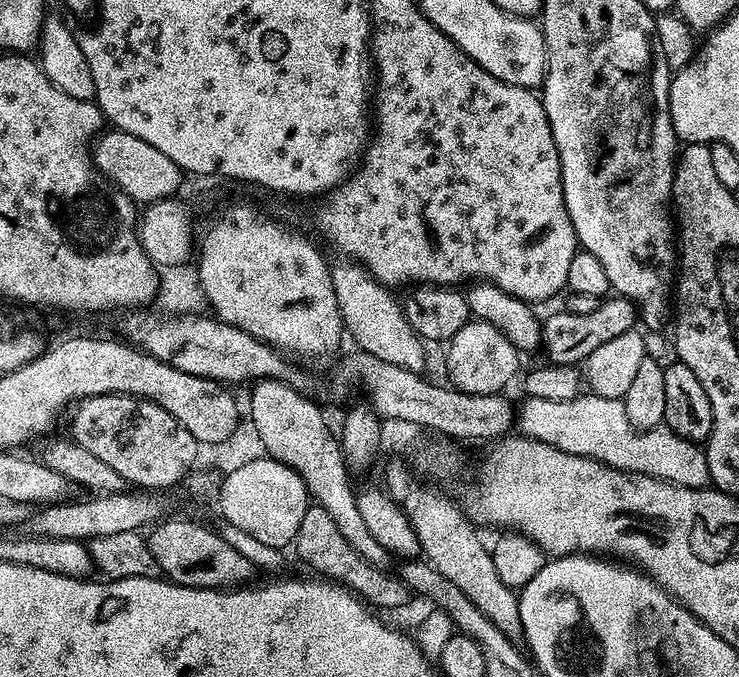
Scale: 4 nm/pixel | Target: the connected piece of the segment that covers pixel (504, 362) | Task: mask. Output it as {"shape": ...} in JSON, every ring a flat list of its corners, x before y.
{"shape":[[473,319,459,328,447,341,448,347,448,376,451,387,475,396,491,396,499,393,504,384,516,372,521,357,515,346,494,326,484,320]]}

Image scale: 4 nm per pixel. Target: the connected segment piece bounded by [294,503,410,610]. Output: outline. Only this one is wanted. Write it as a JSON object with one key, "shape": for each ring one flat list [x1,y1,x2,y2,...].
{"shape":[[313,503,306,514,302,514,302,526,298,526,295,548,297,554,316,571,313,573,331,580,333,584,341,584,373,609,400,608,410,598,409,588,400,580,399,575,392,573,391,576,391,571,370,566,370,562,366,562,366,558,362,558,362,554,358,554,358,550,354,550,346,538,342,538,334,518,330,518,330,514,326,514,326,510,318,503]]}

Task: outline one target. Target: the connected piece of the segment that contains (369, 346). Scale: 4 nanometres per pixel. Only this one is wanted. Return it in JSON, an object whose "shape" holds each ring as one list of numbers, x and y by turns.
{"shape":[[341,261,331,267,330,274,345,333,349,338,351,336,361,351,369,353,372,357,376,357,380,361,390,362,391,365,402,366,412,372,421,373,426,364,423,348,425,345,405,317,401,303,398,300,396,302,395,298,389,293,391,292,389,287,373,278,363,265,355,261]]}

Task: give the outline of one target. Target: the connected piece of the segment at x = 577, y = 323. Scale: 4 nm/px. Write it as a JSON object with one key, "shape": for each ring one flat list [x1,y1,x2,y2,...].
{"shape":[[619,294,609,295,601,299,598,310,591,314,574,314,567,310,561,310,553,314,549,320,542,324,542,352,545,352,547,363,579,365,602,342,610,342,610,338,618,338,618,334,626,334,633,331,638,324,638,308,631,300,625,300]]}

